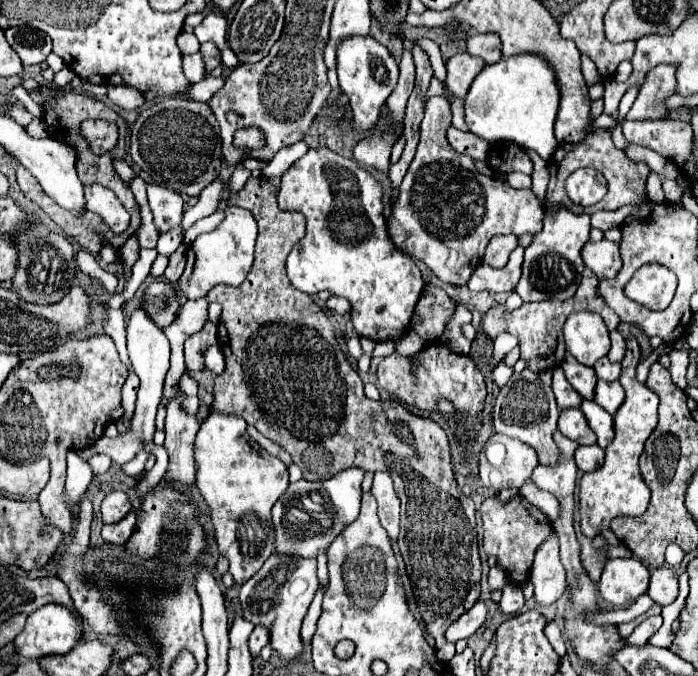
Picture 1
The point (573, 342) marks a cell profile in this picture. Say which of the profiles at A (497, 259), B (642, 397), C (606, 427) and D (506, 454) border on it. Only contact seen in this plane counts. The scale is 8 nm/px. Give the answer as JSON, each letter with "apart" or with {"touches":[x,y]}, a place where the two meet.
{"A":"apart","B":"apart","C":"apart","D":"apart"}

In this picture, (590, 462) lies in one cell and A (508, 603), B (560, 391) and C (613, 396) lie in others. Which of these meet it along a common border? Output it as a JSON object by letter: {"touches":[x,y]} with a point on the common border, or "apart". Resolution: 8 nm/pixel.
{"A":"apart","B":"apart","C":"apart"}

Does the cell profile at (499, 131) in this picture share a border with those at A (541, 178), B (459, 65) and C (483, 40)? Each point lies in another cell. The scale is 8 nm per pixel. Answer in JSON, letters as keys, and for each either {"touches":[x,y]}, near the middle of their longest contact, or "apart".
{"A":{"touches":[538,155]},"B":{"touches":[472,81]},"C":{"touches":[493,62]}}

